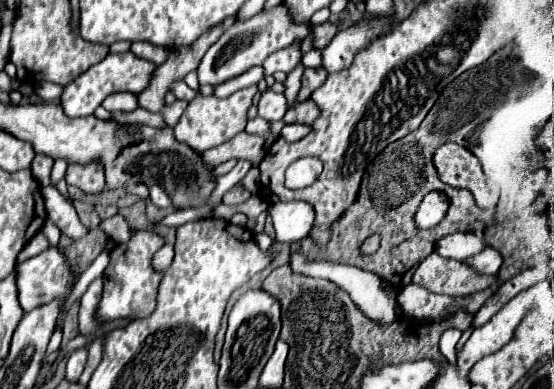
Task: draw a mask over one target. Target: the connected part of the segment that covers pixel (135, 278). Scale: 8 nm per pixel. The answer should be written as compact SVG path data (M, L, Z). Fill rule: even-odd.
M134 231L126 243L116 243L110 251L110 263L104 271L104 291L96 307L96 321L108 323L116 319L144 319L156 307L158 285L162 273L152 267L154 253L164 245L164 237L154 231Z

